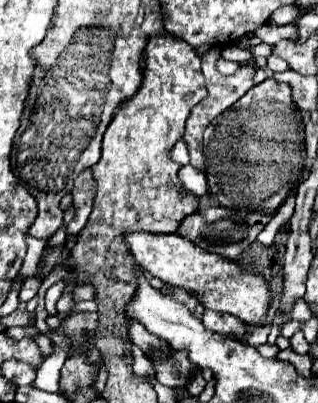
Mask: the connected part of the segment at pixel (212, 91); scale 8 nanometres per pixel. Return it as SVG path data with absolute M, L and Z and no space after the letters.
M211 47L211 49L201 57L201 61L203 61L203 75L205 75L205 81L207 81L207 97L191 109L191 115L189 115L189 119L187 119L185 137L183 137L183 141L187 141L187 145L189 145L191 165L195 165L195 167L199 167L199 169L205 165L205 161L203 161L203 131L209 127L209 123L211 123L217 115L221 115L225 109L229 109L239 97L243 97L243 93L249 91L249 87L253 87L253 73L255 73L255 69L253 69L251 65L241 65L241 67L237 69L237 73L233 73L231 77L225 77L225 75L221 75L221 73L215 69L215 63L217 63L219 55L221 55L219 47Z

